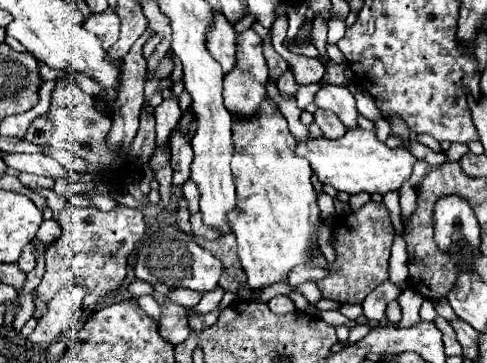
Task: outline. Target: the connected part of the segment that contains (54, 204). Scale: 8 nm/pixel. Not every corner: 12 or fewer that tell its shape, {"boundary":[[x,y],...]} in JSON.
{"boundary":[[36,189],[34,192],[46,198],[58,222],[59,213],[66,200],[58,197],[53,189]]}

